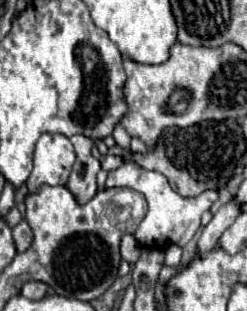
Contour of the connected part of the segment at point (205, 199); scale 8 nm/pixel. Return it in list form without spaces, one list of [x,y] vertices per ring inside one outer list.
[[[129,161],[123,163],[119,169],[109,171],[109,177],[107,177],[105,185],[107,187],[129,187],[129,189],[135,189],[135,191],[145,195],[149,209],[147,209],[145,219],[139,223],[139,227],[135,231],[135,239],[145,247],[157,247],[157,243],[161,247],[167,247],[171,243],[183,247],[201,227],[201,215],[205,211],[209,211],[209,207],[217,199],[217,191],[201,193],[199,197],[191,197],[191,199],[183,199],[181,195],[177,195],[169,187],[167,177],[163,177],[157,171],[147,171],[147,169],[143,169],[139,165],[133,165]]]

